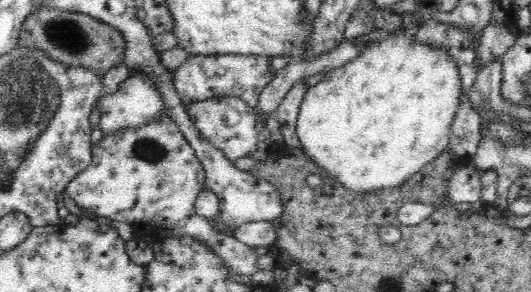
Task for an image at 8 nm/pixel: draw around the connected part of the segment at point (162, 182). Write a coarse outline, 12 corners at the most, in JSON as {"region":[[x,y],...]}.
{"region":[[168,115],[93,147],[65,187],[138,235],[192,236],[233,274],[255,247],[195,212],[205,169]]}

